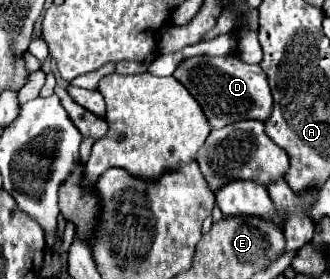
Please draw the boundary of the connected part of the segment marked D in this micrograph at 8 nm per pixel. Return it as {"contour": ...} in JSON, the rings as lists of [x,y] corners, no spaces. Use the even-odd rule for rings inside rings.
{"contour":[[[231,52],[227,56],[193,56],[187,58],[173,76],[191,92],[191,96],[199,102],[207,122],[211,128],[223,128],[225,124],[233,124],[237,120],[265,120],[271,108],[271,92],[267,84],[265,72],[255,64],[245,64],[239,52]]]}

